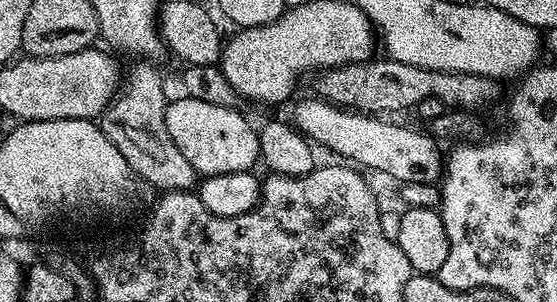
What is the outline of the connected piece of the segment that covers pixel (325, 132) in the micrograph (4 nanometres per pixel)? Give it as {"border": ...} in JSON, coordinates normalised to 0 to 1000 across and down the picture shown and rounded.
{"border":[[[573,321],[558,325],[533,348],[528,407],[562,477],[576,474],[600,510],[612,513],[618,523],[612,530],[630,533],[634,543],[648,540],[639,543],[648,556],[662,553],[668,566],[684,566],[686,576],[711,593],[713,609],[736,599],[783,606],[792,589],[794,500],[790,513],[783,490],[785,464],[774,444],[759,447],[758,437],[738,434],[718,407],[697,407],[704,401],[689,387],[627,368],[600,341],[583,341]]]}

